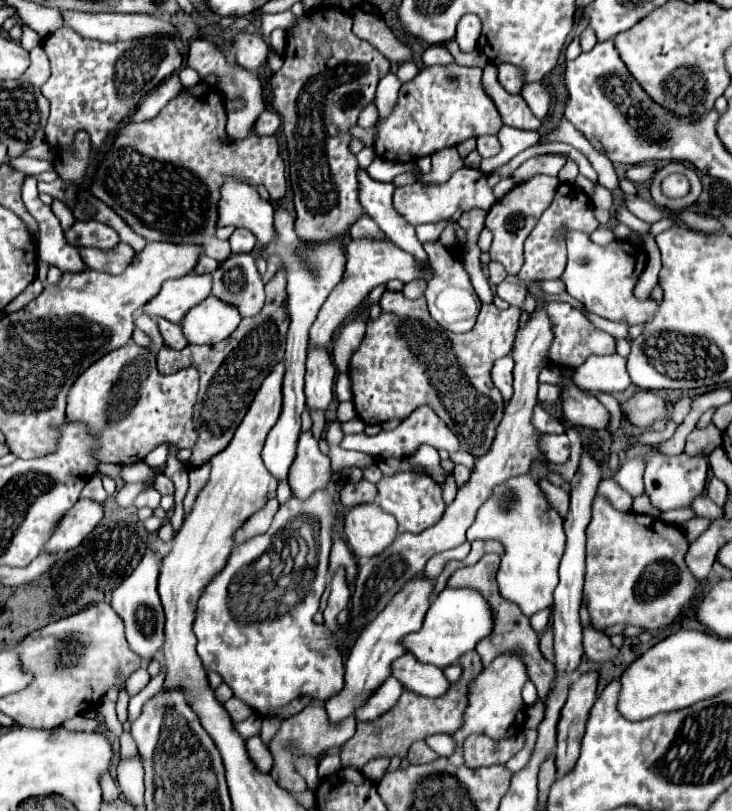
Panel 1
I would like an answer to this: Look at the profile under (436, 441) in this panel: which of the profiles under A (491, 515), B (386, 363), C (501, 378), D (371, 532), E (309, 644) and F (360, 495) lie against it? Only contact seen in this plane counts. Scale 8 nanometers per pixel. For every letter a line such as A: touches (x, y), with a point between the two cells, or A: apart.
A: apart
B: touches (440, 418)
C: apart
D: apart
E: touches (355, 450)
F: apart

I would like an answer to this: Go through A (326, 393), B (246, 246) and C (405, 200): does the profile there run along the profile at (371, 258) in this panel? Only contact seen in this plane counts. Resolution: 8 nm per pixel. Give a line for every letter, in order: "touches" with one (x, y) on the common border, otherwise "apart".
A: touches (318, 346)
B: apart
C: apart

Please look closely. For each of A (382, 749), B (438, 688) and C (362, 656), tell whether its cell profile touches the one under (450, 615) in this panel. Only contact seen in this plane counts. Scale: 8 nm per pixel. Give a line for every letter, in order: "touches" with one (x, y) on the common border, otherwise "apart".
A: touches (465, 654)
B: touches (424, 662)
C: touches (417, 630)

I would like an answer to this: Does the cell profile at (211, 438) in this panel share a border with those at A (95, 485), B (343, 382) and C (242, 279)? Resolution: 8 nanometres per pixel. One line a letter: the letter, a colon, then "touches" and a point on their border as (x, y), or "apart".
A: apart
B: apart
C: touches (263, 304)

